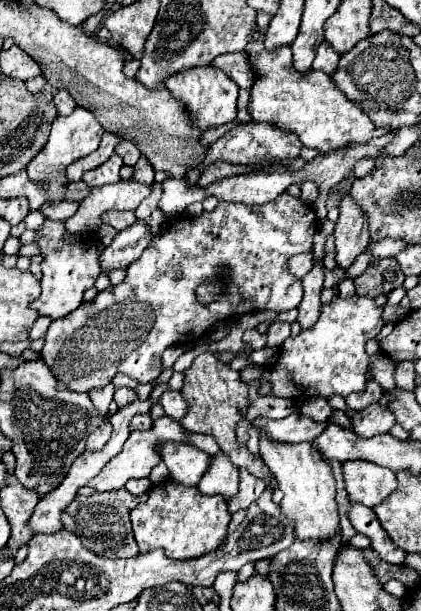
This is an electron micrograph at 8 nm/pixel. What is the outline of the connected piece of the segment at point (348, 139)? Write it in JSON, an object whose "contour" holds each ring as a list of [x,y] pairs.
{"contour":[[[256,32],[254,44],[248,44],[246,50],[252,52],[252,64],[260,68],[260,80],[256,80],[256,86],[252,86],[248,106],[254,122],[270,122],[286,132],[294,132],[306,148],[314,148],[320,154],[352,144],[366,144],[370,138],[390,132],[390,128],[376,126],[372,120],[368,120],[366,112],[348,100],[324,72],[312,70],[300,76],[300,72],[292,68],[290,46],[280,48],[280,52],[268,52],[262,44],[262,36]]]}

